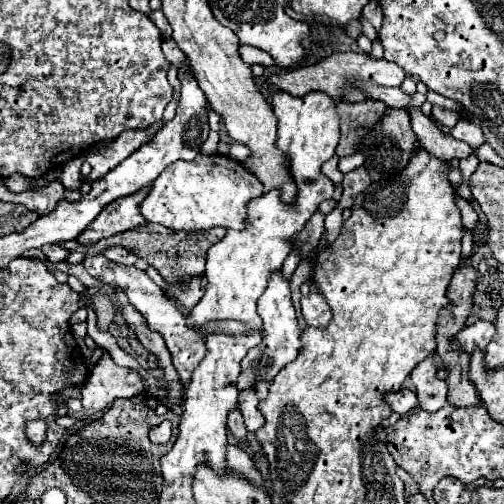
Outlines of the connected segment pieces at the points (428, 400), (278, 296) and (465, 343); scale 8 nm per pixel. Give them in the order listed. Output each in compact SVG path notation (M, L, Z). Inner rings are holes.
M429 356L421 364L417 364L411 372L411 380L419 396L419 408L427 412L437 412L447 404L447 386L443 380L437 380L435 370L437 370L435 358Z
M275 270L269 276L269 286L263 292L263 296L259 298L259 306L257 312L263 318L263 326L265 326L265 336L263 342L257 348L251 349L241 362L241 373L237 378L237 388L239 390L247 390L253 388L255 381L271 382L277 372L291 360L295 360L295 356L299 354L301 348L301 340L299 340L299 326L297 326L297 312L295 306L291 302L291 280L285 278L281 274L281 270Z
M475 322L471 326L465 326L457 334L457 338L453 338L453 346L459 350L467 350L467 354L473 354L475 348L485 350L493 334L495 334L495 326L491 322Z

